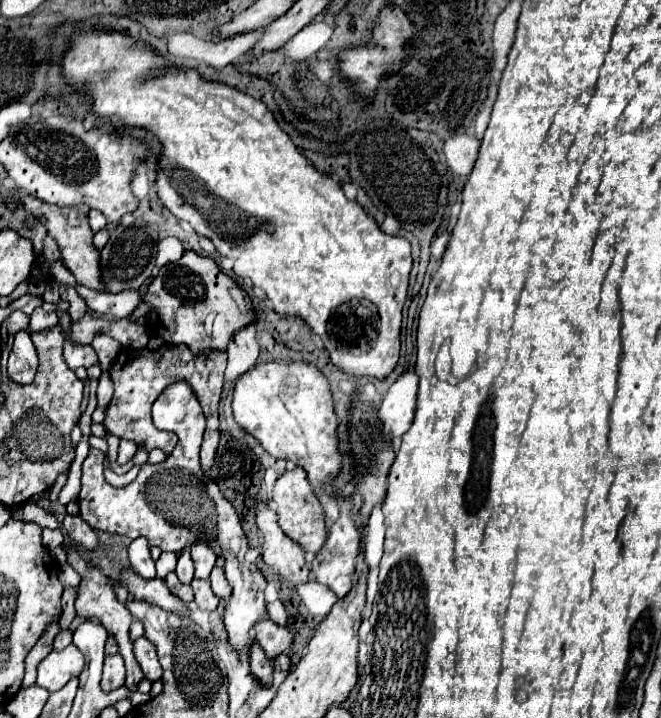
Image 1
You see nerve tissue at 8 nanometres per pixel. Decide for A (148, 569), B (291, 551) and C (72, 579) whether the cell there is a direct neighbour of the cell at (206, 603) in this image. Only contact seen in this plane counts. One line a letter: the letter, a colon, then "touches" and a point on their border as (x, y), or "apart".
A: apart
B: apart
C: apart

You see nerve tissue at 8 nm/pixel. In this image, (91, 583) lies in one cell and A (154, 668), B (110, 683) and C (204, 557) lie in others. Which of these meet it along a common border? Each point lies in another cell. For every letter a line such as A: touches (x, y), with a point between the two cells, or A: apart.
A: touches (137, 660)
B: touches (124, 666)
C: apart

